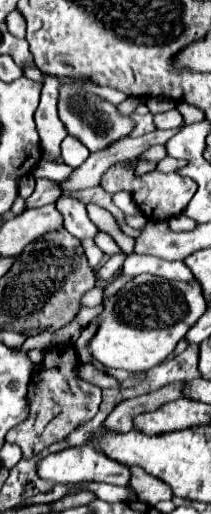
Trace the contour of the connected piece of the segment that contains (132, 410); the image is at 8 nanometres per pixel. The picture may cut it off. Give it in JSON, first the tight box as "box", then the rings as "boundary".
{"box":[103,382,181,432],"boundary":[[[173,382],[173,384],[159,388],[155,392],[125,400],[107,416],[103,426],[107,430],[115,430],[115,432],[129,432],[133,428],[135,416],[145,414],[145,412],[153,412],[153,410],[161,408],[165,402],[171,402],[177,398],[181,398],[181,382]]]}

